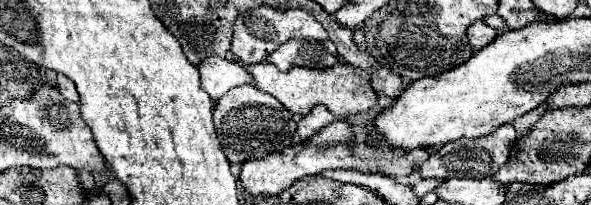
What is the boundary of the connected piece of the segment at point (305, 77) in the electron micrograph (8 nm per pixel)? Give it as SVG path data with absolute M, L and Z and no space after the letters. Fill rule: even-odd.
M257 62L257 64L243 64L243 68L253 76L253 86L261 92L267 92L275 96L285 108L289 108L293 114L309 114L309 110L317 104L323 104L329 108L329 112L335 118L343 118L347 114L365 112L375 106L377 94L371 88L367 74L361 68L349 66L349 64L337 64L333 68L317 70L317 68L301 68L295 66L287 72L281 72L271 62Z

